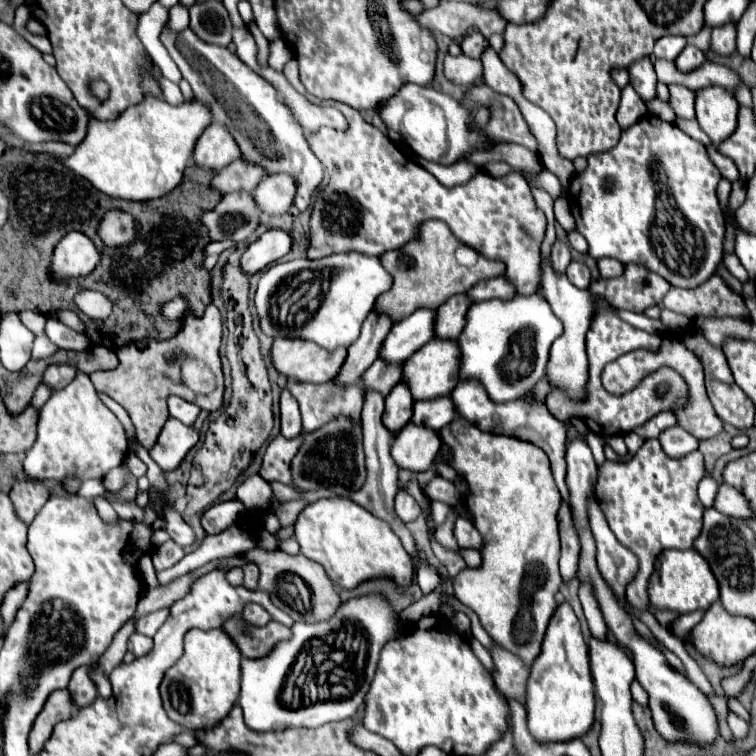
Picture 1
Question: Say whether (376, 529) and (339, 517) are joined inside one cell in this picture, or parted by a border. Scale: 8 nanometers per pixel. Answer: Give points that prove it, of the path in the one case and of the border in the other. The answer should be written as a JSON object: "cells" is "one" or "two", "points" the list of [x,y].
{"cells":"one","points":[[358,527]]}

